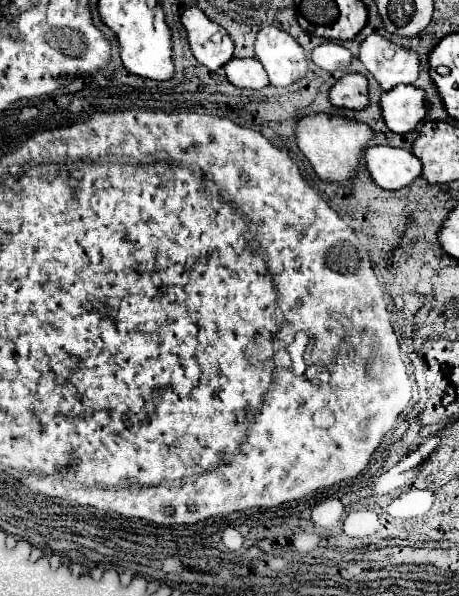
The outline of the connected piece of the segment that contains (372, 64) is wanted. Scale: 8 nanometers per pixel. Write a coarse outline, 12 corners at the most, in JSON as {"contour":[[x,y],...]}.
{"contour":[[381,34],[365,38],[359,58],[383,90],[413,84],[417,50]]}

